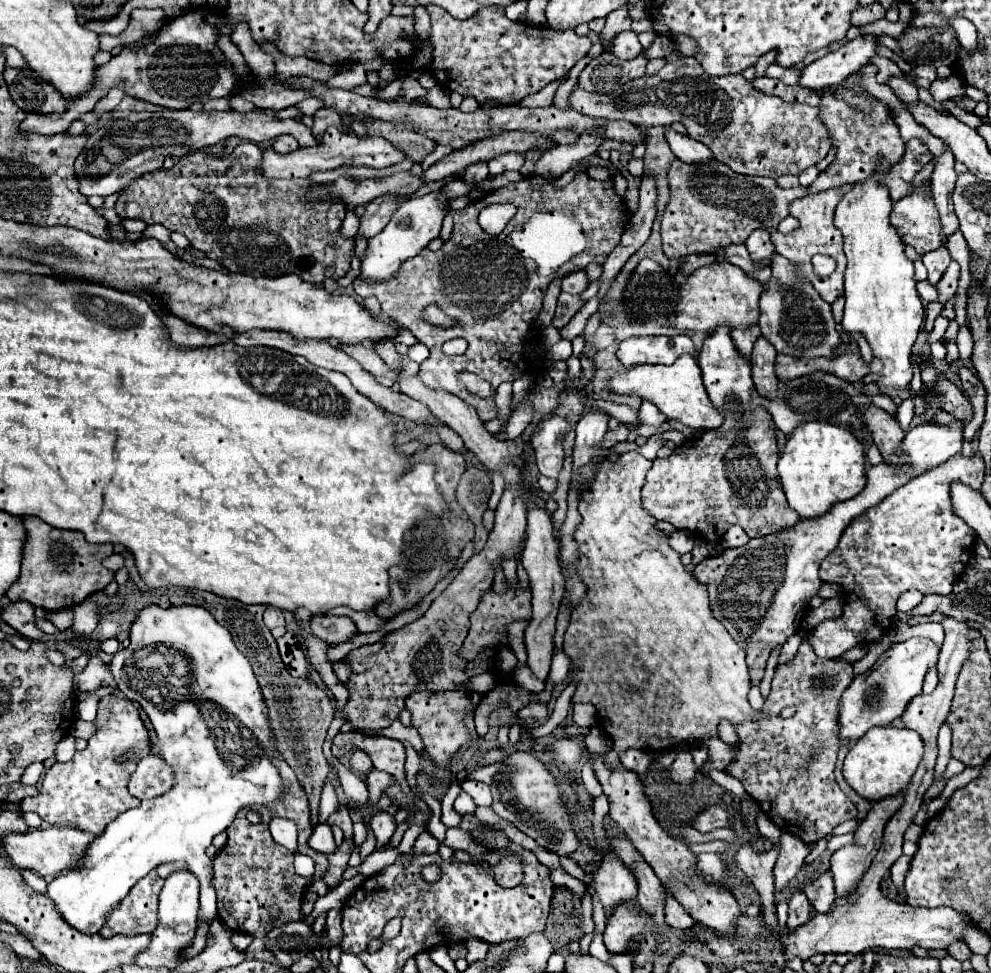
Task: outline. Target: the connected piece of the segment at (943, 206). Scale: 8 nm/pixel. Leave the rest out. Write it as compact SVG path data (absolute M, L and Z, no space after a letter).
M947 148L945 154L935 156L933 162L935 162L935 170L933 170L933 176L931 176L931 190L933 190L933 200L935 200L935 206L939 210L941 226L943 226L943 232L945 232L943 246L947 246L947 238L959 230L959 220L953 212L953 200L951 200L953 184L955 184L955 178L957 178L957 172L953 168L955 158L953 158L951 150Z

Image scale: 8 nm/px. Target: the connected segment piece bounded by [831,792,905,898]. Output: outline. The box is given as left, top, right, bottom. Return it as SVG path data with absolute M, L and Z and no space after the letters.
M901 792L899 796L891 796L891 798L885 798L881 802L875 802L873 810L867 814L867 818L859 824L857 832L855 832L855 838L851 844L843 846L841 850L837 850L831 858L831 874L833 874L833 880L835 880L835 892L837 892L837 898L849 894L851 890L857 888L859 880L863 878L863 874L867 872L867 868L871 866L875 854L879 852L879 846L881 846L881 838L883 838L883 828L887 824L887 820L899 810L899 806L903 804L903 796L905 792Z

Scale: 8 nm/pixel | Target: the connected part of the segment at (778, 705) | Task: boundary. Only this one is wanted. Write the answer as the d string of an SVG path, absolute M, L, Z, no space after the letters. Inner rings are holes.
M805 640L801 642L797 656L789 664L779 666L775 670L771 694L761 708L761 712L769 712L769 720L755 720L737 726L739 752L737 760L727 768L727 774L737 778L745 786L747 794L761 806L761 810L769 816L769 820L773 820L781 828L781 832L795 834L805 844L815 844L827 834L831 834L833 828L839 826L841 822L857 818L857 808L841 792L833 774L839 750L837 704L841 694L851 684L851 680L853 680L853 668L849 662L817 658L811 644ZM785 706L797 706L797 714L787 720L779 718L779 712Z

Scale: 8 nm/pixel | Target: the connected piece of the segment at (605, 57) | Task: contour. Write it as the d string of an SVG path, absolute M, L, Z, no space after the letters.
M603 52L593 58L579 74L577 88L585 92L613 92L615 86L623 86L629 80L645 76L645 56L639 54L635 60L623 62L613 52Z

